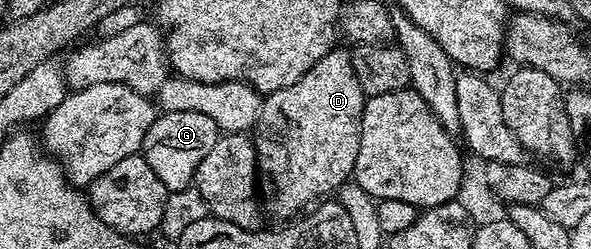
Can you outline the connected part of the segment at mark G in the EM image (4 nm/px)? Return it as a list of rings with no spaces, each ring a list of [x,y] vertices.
[[[201,111],[160,112],[153,127],[149,127],[145,135],[141,155],[153,167],[153,171],[157,171],[157,177],[169,191],[183,189],[194,182],[197,167],[201,167],[201,159],[213,151],[219,136],[221,130],[217,123]]]

